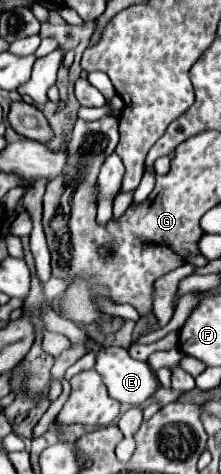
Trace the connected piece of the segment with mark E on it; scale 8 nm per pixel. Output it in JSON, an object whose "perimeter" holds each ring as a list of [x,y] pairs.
{"perimeter":[[[102,347],[94,371],[100,373],[108,395],[120,403],[144,405],[156,391],[156,379],[144,361],[132,359],[122,347]]]}

